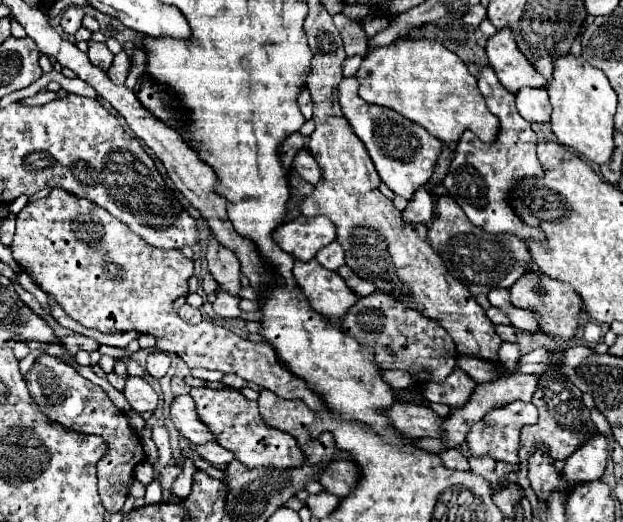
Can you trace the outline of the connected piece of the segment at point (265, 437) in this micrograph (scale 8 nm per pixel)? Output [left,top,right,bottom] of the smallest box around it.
[190,388,304,468]

